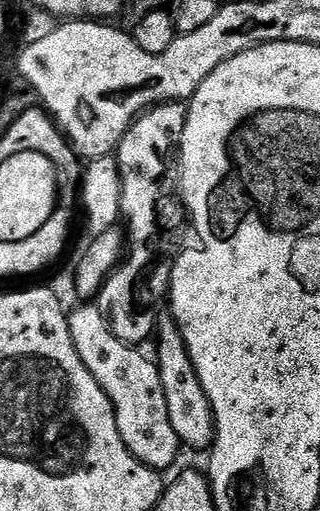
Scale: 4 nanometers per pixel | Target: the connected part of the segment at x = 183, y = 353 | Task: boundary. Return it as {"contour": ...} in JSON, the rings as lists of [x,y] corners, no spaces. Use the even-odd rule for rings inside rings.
{"contour":[[[171,316],[161,317],[158,322],[158,339],[160,338],[160,358],[158,365],[162,384],[166,392],[166,408],[170,408],[170,425],[178,432],[181,443],[192,450],[207,451],[216,441],[216,421],[210,400],[202,392],[198,372],[190,360],[186,340],[176,326],[176,319]]]}

